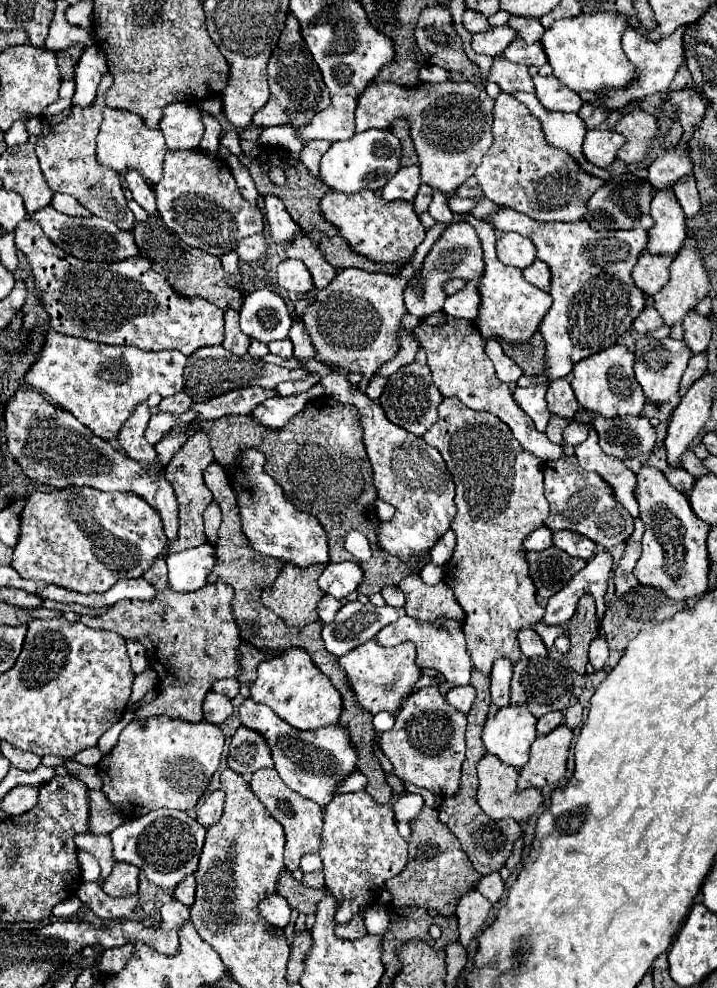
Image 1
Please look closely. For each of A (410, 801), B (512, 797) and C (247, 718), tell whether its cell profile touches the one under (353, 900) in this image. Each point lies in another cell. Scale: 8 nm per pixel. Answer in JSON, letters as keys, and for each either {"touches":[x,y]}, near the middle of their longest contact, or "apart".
{"A":{"touches":[394,812]},"B":"apart","C":{"touches":[330,801]}}

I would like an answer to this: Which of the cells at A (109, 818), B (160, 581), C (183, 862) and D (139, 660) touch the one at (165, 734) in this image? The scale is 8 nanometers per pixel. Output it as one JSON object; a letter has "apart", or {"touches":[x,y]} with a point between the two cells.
{"A":{"touches":[114,804]},"B":{"touches":[171,717]},"C":{"touches":[158,808]},"D":"apart"}

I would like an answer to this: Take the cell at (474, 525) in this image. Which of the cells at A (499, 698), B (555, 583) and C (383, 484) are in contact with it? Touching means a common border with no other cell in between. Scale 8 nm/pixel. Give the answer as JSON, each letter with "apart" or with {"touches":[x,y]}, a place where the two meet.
{"A":{"touches":[497,660]},"B":{"touches":[532,581]},"C":{"touches":[448,472]}}

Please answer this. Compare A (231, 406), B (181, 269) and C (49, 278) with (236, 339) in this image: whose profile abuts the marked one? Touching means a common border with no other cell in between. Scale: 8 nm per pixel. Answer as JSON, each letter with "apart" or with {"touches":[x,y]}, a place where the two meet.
{"A":"apart","B":{"touches":[232,307]},"C":{"touches":[223,327]}}

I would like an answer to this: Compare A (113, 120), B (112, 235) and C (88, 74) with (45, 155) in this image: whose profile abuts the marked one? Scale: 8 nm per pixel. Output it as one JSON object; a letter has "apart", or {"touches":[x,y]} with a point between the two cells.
{"A":{"touches":[95,143]},"B":{"touches":[112,222]},"C":{"touches":[82,106]}}

